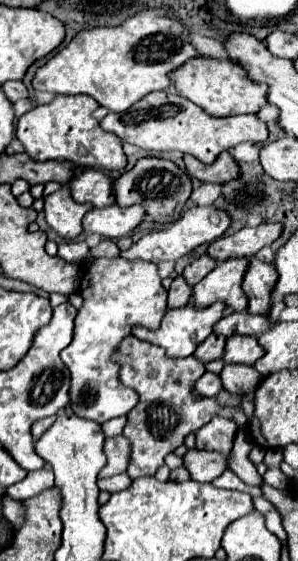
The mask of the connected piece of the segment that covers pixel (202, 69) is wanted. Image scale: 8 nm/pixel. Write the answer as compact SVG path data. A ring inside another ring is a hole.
M209 56L189 58L185 64L177 66L171 74L171 88L185 96L187 100L201 106L211 116L237 116L237 114L255 114L263 104L267 104L265 84L255 84L247 78L245 70L231 60L219 60ZM249 110L249 112L245 112Z

